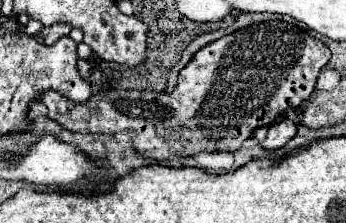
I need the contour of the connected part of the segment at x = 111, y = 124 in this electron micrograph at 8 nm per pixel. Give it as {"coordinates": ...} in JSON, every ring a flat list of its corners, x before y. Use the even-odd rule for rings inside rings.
{"coordinates":[[275,20,252,24,244,30,236,30,196,52,196,56,180,70,178,86,172,94,160,92,140,92,140,90,106,90,98,92,84,104,76,104,54,90,42,96,42,102,48,106,48,118,56,120,72,132,128,132,134,148,152,160,172,160,174,156,196,156,198,152,236,152,254,130,272,124,286,108,298,108,310,98,316,86,318,72,328,64,330,50,324,42,312,38,302,28]]}

